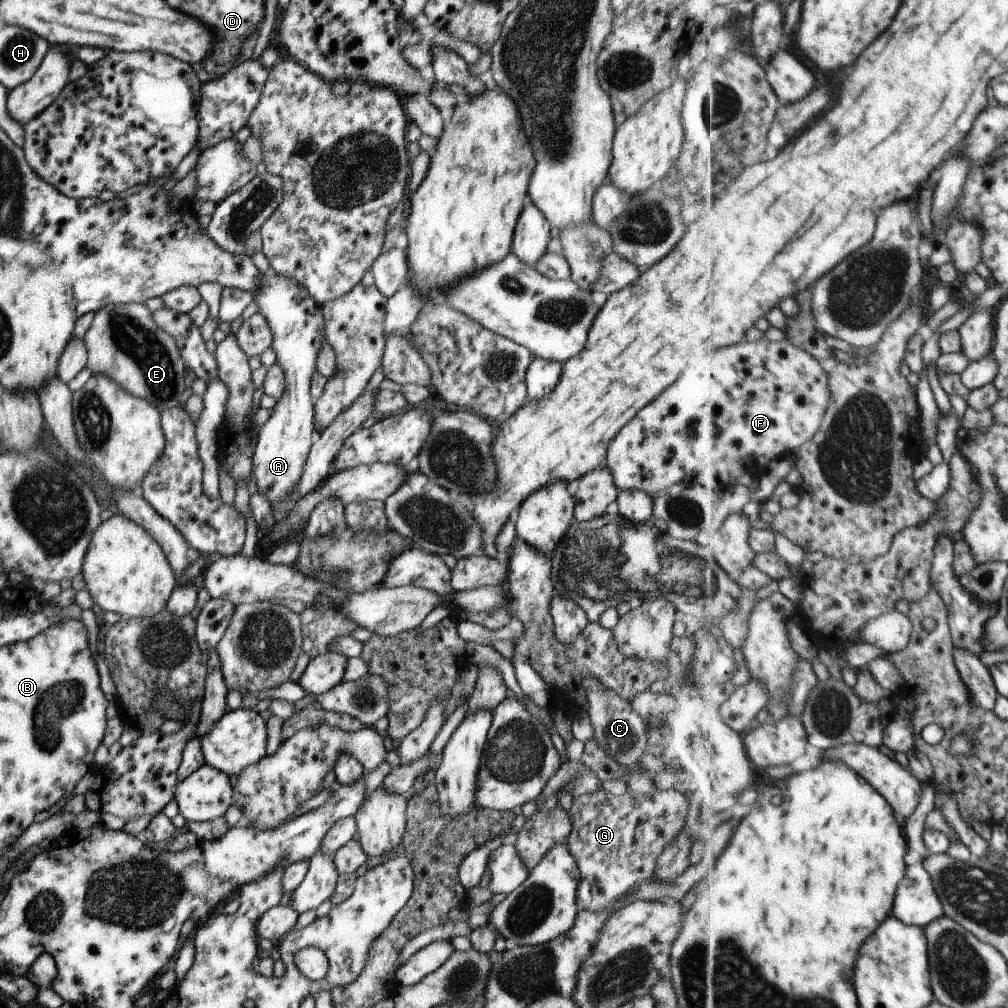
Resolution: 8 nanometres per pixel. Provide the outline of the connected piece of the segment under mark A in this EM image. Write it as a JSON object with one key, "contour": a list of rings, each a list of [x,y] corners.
{"contour":[[[276,272],[262,274],[258,289],[253,293],[258,311],[264,316],[272,334],[272,351],[285,377],[283,396],[272,409],[272,416],[259,429],[252,456],[258,493],[266,495],[270,505],[283,500],[299,484],[315,433],[314,406],[311,385],[317,372],[317,361],[325,344],[325,319],[321,308],[302,284]]]}

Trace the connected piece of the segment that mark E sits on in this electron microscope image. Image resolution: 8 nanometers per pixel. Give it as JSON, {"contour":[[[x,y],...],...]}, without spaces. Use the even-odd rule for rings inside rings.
{"contour":[[[145,303],[110,304],[95,313],[90,329],[82,339],[87,349],[87,367],[92,375],[103,375],[122,391],[142,398],[156,409],[166,411],[179,407],[180,397],[187,389],[184,372],[187,370],[175,341],[161,330],[154,321],[153,313]]]}

